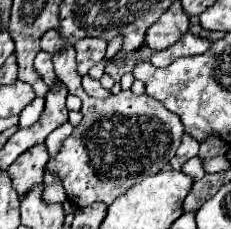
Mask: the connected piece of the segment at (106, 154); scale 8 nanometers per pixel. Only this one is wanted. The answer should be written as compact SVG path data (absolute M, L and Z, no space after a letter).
M68 43L60 51L52 53L52 63L68 91L82 99L82 121L48 165L62 179L66 195L76 207L88 207L96 201L112 205L114 199L134 183L148 175L156 175L170 163L184 133L180 117L168 113L160 101L148 95L136 97L132 91L120 91L108 99L86 95L80 85L80 75L76 73L76 67L72 67L76 65L76 59L74 49Z

